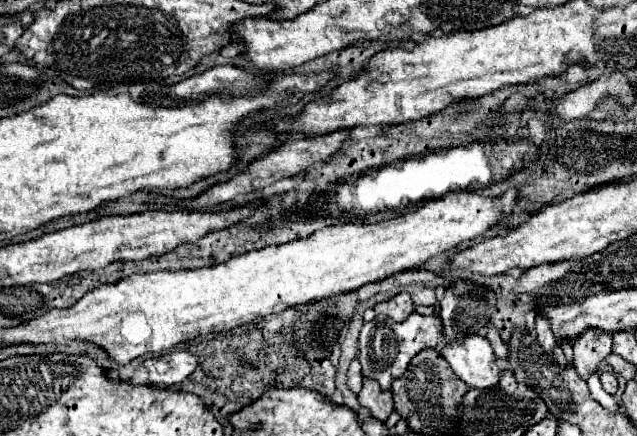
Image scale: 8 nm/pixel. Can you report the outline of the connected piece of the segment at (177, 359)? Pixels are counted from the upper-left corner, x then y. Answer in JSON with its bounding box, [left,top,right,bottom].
[143,350,197,386]

